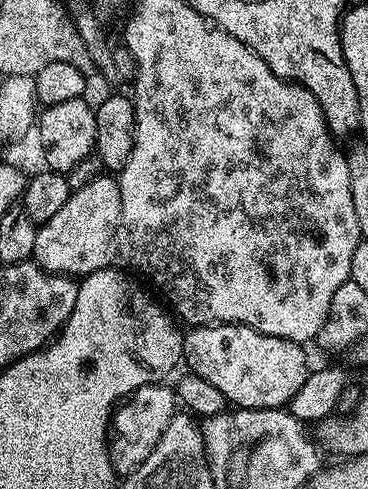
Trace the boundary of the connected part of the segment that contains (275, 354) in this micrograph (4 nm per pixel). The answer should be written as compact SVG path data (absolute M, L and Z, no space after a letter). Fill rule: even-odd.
M202 324L190 327L183 336L183 360L190 364L192 375L211 382L225 395L230 405L239 408L285 408L299 386L309 376L311 365L305 361L305 352L296 340L268 336L246 324Z

